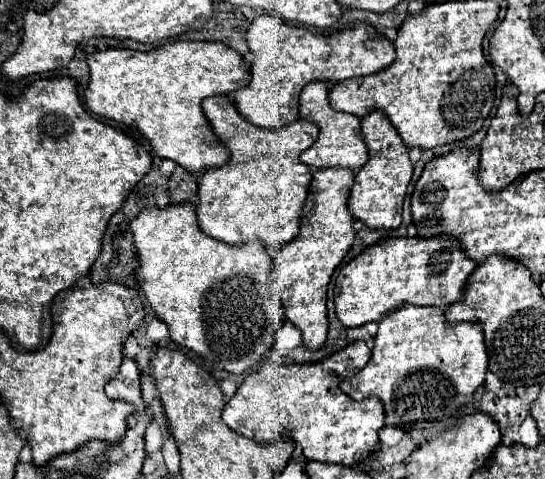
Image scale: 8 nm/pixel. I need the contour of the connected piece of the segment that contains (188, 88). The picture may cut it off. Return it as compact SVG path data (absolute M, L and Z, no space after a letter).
M171 41L149 53L141 53L133 49L95 51L87 57L87 65L91 71L89 85L85 91L87 107L101 117L125 123L129 127L137 127L149 139L157 157L171 159L195 175L203 173L205 169L223 167L229 161L231 155L211 131L211 125L207 123L201 111L201 101L213 95L227 95L249 83L249 67L239 53L225 47L223 43Z

